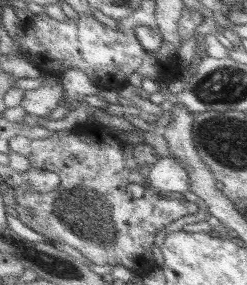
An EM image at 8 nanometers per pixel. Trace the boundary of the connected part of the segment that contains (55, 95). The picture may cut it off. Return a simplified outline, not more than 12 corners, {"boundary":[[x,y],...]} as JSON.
{"boundary":[[47,76],[40,87],[23,92],[20,105],[45,117],[60,105],[63,84]]}

